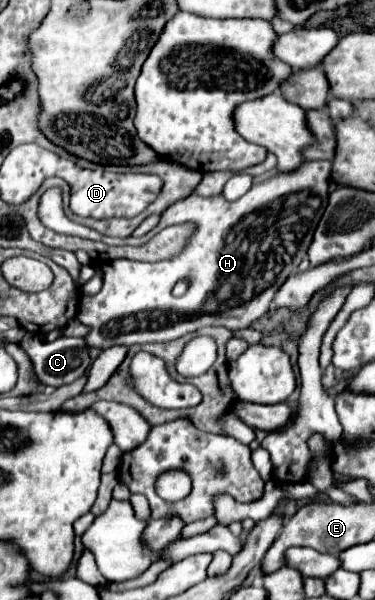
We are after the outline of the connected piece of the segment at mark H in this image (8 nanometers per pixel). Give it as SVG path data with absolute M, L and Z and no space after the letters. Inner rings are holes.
M313 160L305 162L295 172L277 174L267 182L253 184L251 190L235 202L227 202L221 194L209 198L193 194L169 206L169 210L161 214L161 222L155 230L141 238L131 236L125 240L71 222L63 212L61 192L57 188L47 190L41 196L39 218L47 228L59 234L99 240L113 246L141 246L167 226L183 222L197 224L185 250L171 260L149 264L123 258L102 265L101 292L95 296L83 296L79 302L77 320L89 326L89 334L83 338L85 344L89 348L105 350L115 344L131 346L171 342L203 326L225 326L229 330L249 328L269 310L277 290L307 256L315 226L327 206L329 174L329 160ZM249 214L255 214L255 236L253 232L237 232L237 224ZM229 236L233 236L233 240L229 240ZM181 278L189 278L189 290L183 296L173 296L173 286Z

